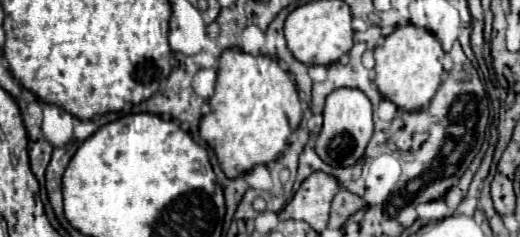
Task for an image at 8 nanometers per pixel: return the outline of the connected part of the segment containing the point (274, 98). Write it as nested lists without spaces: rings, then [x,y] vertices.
[[[236,48],[222,52],[216,90],[208,104],[210,112],[200,120],[200,136],[214,148],[220,168],[228,178],[242,176],[256,164],[276,160],[286,148],[286,138],[302,120],[298,90],[278,60],[264,54],[246,54]]]

